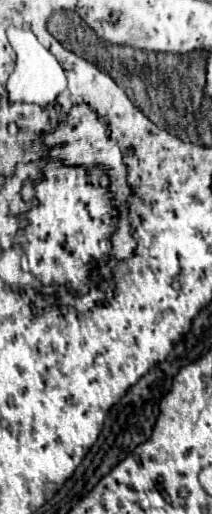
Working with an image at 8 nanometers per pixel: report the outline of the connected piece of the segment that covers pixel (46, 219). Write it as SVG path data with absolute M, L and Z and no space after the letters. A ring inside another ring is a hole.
M56 160L46 164L44 170L44 180L36 186L24 184L22 188L22 198L26 204L30 204L34 198L40 200L40 206L34 206L26 218L28 218L28 228L20 232L16 238L24 248L22 256L22 268L36 274L42 284L60 284L60 286L70 286L74 292L84 294L88 292L88 274L94 268L96 260L106 256L110 250L110 234L114 232L114 212L110 208L110 198L112 194L106 190L108 176L106 172L94 170L86 172L84 168L66 168L60 166Z

